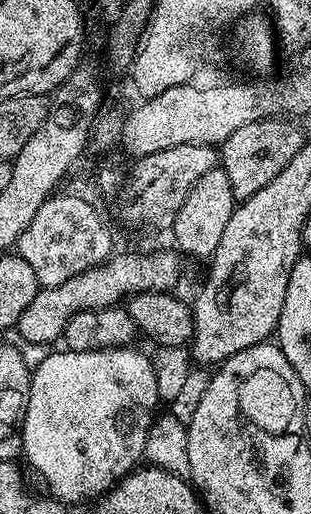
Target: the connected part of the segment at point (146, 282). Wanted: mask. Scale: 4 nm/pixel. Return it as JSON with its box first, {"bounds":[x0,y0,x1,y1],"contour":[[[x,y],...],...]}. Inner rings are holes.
{"bounds":[16,250,182,345],"contour":[[[173,250],[170,251],[158,251],[150,256],[137,255],[134,251],[128,252],[127,255],[114,253],[109,259],[98,263],[92,269],[76,277],[68,277],[68,281],[60,285],[41,288],[36,293],[36,297],[32,297],[28,309],[20,313],[20,321],[16,328],[19,340],[22,343],[54,345],[59,342],[64,325],[72,317],[76,317],[76,313],[116,307],[127,297],[139,295],[145,291],[169,292],[177,285],[178,274],[182,271],[181,265],[178,264],[179,256]]]}

